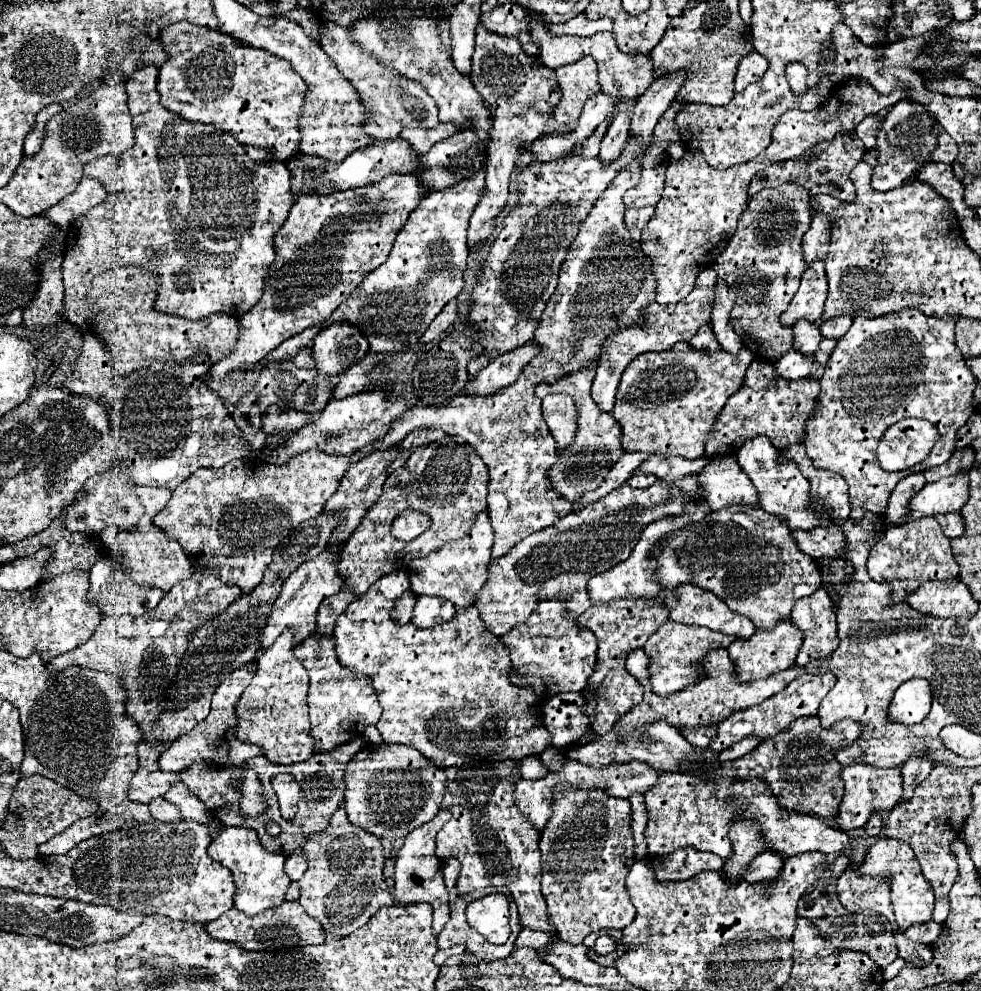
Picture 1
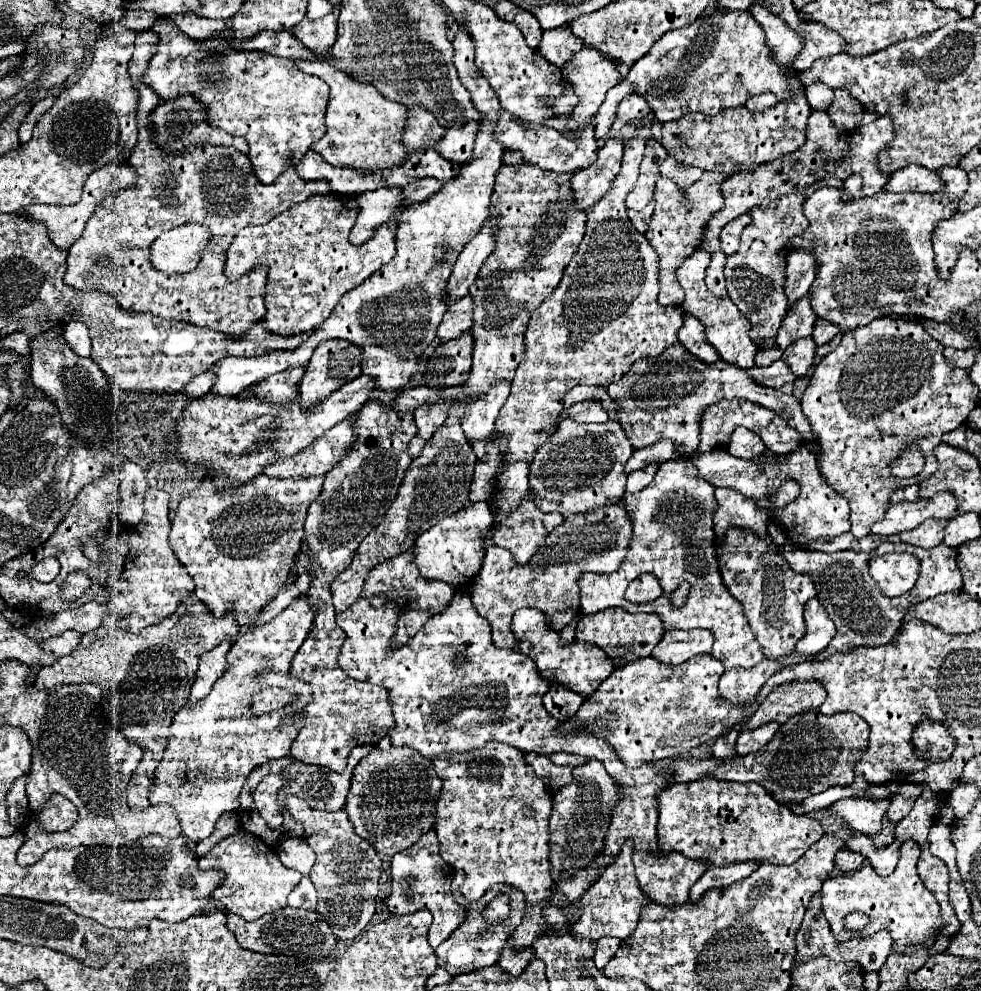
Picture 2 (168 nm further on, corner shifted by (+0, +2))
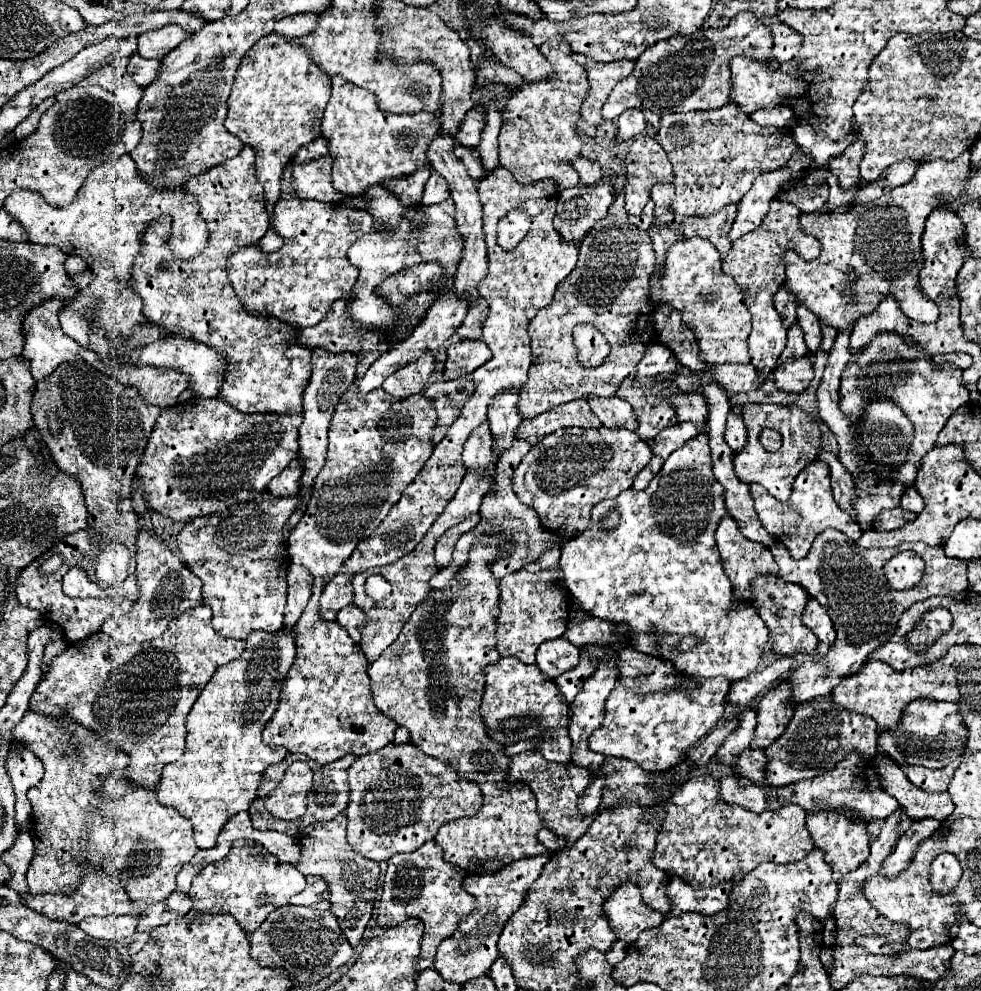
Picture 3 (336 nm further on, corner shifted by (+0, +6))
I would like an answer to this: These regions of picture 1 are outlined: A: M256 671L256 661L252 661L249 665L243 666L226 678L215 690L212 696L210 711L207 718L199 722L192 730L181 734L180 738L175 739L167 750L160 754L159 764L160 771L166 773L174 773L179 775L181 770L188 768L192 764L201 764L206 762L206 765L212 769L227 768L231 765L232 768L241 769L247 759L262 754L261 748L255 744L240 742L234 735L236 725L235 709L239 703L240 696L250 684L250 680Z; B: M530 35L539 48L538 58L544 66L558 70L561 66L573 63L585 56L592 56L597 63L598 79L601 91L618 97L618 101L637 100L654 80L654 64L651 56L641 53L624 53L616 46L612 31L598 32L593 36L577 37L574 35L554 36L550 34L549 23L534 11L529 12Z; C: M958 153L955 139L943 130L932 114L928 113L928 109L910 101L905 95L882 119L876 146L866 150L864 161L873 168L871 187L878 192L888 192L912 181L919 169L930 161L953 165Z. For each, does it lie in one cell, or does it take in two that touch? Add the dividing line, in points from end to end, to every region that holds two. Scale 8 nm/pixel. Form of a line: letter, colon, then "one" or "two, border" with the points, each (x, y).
A: one
B: one
C: two, border (938, 124), (934, 129), (936, 145), (930, 154), (931, 160)

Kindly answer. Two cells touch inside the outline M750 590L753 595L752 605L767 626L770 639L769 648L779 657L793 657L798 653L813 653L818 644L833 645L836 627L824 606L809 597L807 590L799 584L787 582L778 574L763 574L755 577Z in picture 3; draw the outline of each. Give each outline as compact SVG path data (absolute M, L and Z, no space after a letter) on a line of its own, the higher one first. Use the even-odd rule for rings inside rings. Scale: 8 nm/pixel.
M768 573L755 577L750 590L753 595L752 605L768 628L769 648L774 655L793 657L800 652L813 653L817 649L817 636L802 621L805 605L810 600L809 593L803 586L787 582L778 574Z
M810 597L809 602L805 605L802 621L817 636L818 643L833 645L836 638L835 624L829 618L824 606L819 605L815 598Z

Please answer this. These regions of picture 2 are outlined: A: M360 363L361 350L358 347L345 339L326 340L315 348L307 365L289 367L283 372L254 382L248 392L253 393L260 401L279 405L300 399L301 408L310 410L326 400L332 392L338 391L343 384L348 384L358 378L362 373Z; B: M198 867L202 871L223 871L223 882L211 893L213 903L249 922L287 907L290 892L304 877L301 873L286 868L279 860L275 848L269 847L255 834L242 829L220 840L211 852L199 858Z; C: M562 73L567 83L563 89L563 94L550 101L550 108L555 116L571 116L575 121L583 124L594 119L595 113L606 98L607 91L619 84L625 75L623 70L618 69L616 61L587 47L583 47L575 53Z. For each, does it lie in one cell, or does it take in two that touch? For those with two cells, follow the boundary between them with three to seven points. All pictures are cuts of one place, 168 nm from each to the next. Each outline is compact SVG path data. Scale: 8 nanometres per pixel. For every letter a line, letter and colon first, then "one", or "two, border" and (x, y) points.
A: two, border (306, 365), (298, 385), (298, 398)
B: one
C: two, border (567, 82), (571, 84), (577, 97), (577, 102), (572, 109), (571, 115)

